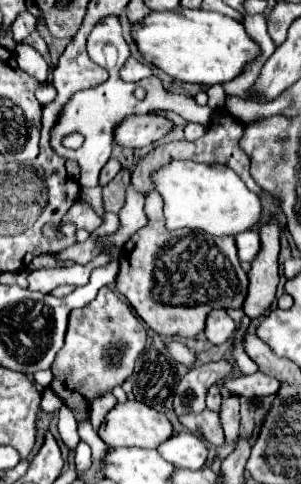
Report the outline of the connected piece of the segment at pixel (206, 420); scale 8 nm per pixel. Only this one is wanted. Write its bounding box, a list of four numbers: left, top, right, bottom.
[180,410,224,448]

